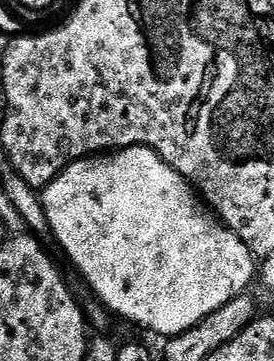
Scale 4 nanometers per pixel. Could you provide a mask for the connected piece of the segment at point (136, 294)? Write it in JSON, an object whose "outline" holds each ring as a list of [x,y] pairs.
{"outline":[[[122,148],[113,150],[107,154],[88,156],[85,160],[79,160],[71,164],[54,182],[50,182],[42,189],[42,199],[46,218],[50,222],[52,240],[60,243],[62,251],[68,255],[68,260],[80,271],[80,276],[92,287],[91,295],[99,300],[113,317],[121,316],[124,320],[129,320],[132,324],[137,324],[140,328],[149,328],[152,332],[157,332],[157,337],[167,338],[177,336],[190,326],[202,322],[206,314],[214,314],[218,306],[226,306],[236,296],[243,296],[249,291],[248,283],[253,283],[258,272],[258,264],[252,255],[252,251],[237,238],[233,232],[210,211],[207,204],[200,199],[195,188],[182,178],[160,155],[149,148]]]}

